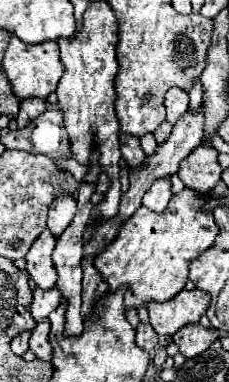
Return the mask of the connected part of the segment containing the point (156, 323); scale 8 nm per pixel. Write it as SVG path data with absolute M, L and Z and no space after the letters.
M182 289L174 299L166 303L148 305L150 325L158 335L170 337L176 331L180 331L184 325L198 323L200 317L206 313L208 303L210 303L208 293L200 289L194 289L194 291Z

